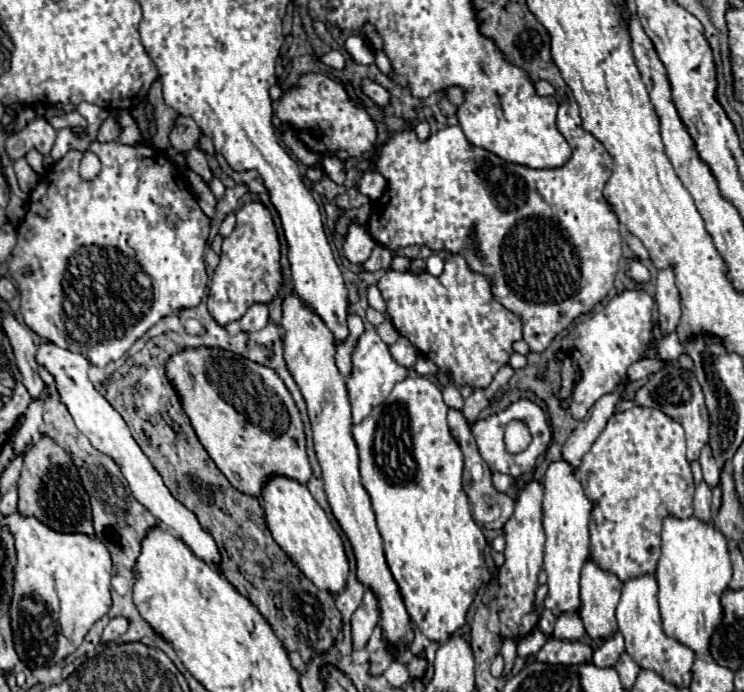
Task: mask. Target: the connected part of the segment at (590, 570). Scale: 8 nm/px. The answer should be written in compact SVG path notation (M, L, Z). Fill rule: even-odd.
M587 561L581 573L581 601L583 607L579 611L579 617L587 629L587 635L591 639L609 639L617 633L617 621L615 621L615 609L621 597L621 587L623 583L617 579L617 575L607 573L599 569L595 563Z

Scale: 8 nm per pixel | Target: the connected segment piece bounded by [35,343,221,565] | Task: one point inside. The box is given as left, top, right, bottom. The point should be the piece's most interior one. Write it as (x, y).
(95, 418)

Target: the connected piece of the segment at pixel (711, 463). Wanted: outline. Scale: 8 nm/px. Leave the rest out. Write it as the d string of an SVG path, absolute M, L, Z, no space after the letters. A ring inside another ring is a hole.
M709 445L705 447L705 451L701 451L699 463L701 463L701 467L703 467L703 479L705 479L705 483L709 485L709 489L719 487L719 485L721 485L721 481L719 481L721 469L717 467L715 459L711 457L711 447L709 447Z

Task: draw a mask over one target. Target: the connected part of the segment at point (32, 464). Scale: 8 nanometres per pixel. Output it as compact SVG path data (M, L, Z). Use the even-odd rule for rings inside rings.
M39 437L29 453L25 455L21 477L19 477L19 513L25 517L35 517L43 525L59 533L85 533L93 535L91 505L89 495L81 485L81 477L73 467L73 461L65 449L61 449L53 439Z

